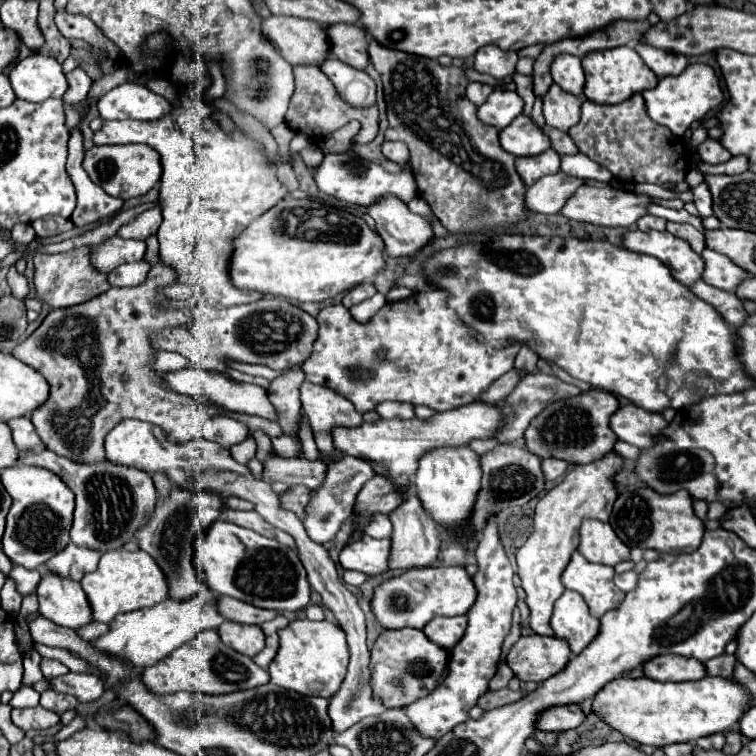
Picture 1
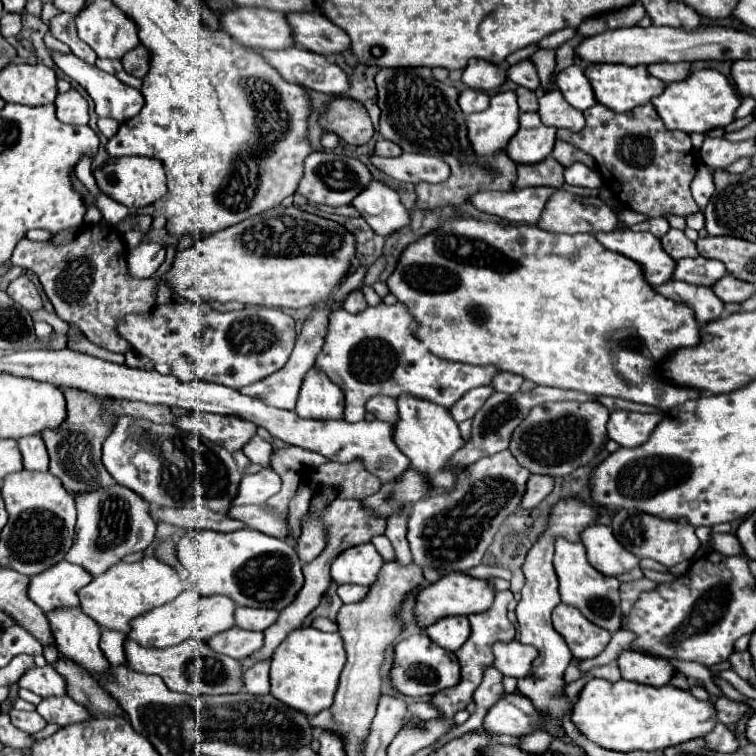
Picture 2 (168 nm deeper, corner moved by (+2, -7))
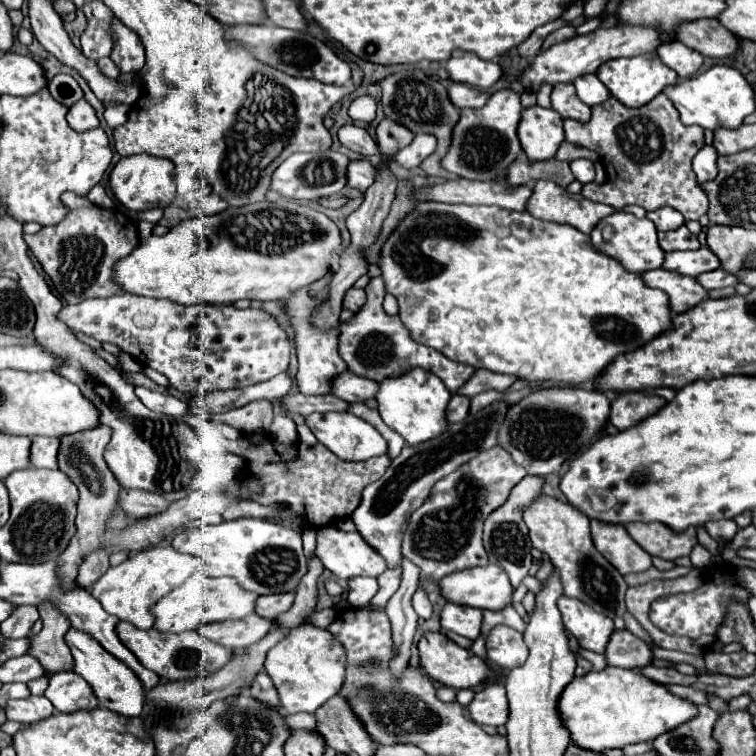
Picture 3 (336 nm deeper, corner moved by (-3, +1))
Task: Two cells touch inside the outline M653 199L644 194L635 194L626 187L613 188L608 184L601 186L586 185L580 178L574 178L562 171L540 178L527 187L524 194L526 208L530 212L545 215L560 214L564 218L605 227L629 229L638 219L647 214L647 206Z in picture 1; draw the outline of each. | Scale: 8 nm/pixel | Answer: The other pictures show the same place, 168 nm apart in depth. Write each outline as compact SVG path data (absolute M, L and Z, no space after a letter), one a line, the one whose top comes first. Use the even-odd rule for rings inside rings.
M562 171L549 174L527 187L524 194L526 208L529 208L530 212L539 214L559 214L566 205L566 200L583 185L585 185L584 180L569 176Z
M608 184L601 186L583 185L576 189L576 192L566 200L559 214L564 218L586 222L605 227L619 227L629 229L635 226L638 219L647 214L647 206L653 199L644 194L635 194L626 187L613 188Z

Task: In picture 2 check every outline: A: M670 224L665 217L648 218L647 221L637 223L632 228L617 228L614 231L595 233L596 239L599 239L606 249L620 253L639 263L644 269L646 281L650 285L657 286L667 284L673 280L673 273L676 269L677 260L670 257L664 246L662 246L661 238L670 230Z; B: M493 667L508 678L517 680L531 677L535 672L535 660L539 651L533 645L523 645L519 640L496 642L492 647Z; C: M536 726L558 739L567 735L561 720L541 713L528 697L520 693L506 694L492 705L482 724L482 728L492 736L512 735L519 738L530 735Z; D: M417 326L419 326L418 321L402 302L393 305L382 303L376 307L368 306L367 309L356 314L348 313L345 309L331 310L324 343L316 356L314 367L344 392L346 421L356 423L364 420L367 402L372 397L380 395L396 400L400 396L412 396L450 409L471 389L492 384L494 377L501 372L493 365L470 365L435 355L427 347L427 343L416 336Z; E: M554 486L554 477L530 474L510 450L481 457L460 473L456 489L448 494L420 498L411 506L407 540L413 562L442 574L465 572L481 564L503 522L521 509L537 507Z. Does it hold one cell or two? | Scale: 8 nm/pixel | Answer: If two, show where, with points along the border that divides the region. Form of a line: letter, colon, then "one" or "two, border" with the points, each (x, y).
A: two, border (630, 229), (648, 231), (660, 238)
B: one
C: one
D: one
E: two, border (531, 474), (527, 478), (523, 492), (520, 504), (522, 508)

